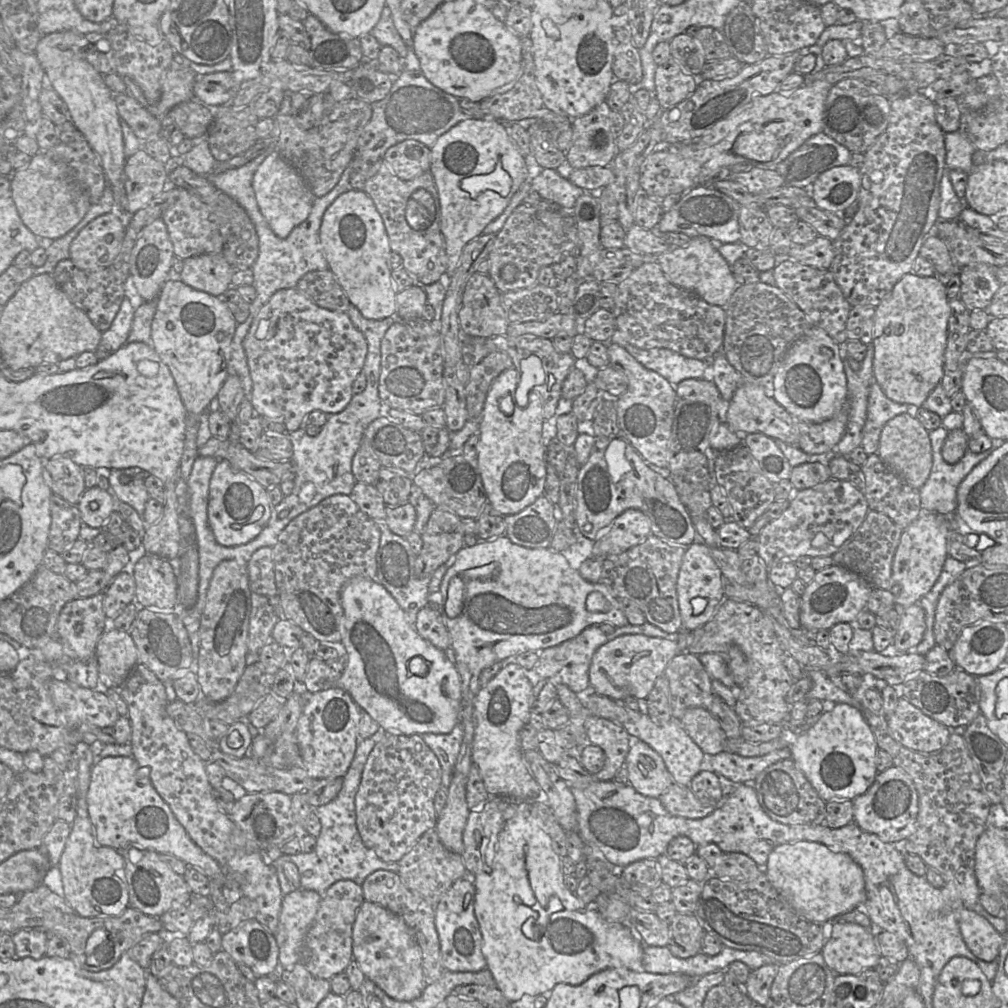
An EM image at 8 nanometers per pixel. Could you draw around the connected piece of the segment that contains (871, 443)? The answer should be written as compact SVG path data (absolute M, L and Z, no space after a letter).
M873 382L870 386L866 420L862 429L861 447L866 454L877 454L882 429L889 420L903 413L914 415L915 408L918 407L890 400L880 386Z

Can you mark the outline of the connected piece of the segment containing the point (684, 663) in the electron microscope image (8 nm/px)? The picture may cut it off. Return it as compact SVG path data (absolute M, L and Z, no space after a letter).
M679 652L667 664L664 675L669 681L671 715L681 719L687 709L706 708L713 700L712 678L698 657Z

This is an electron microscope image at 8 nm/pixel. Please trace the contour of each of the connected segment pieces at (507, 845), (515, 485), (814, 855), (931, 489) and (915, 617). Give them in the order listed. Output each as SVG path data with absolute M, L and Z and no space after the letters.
M514 816L510 818L509 820L506 820L498 834L497 842L495 844L495 855L493 858L493 861L491 865L489 866L486 864L486 857L484 862L484 869L481 872L478 872L475 874L475 881L474 881L474 887L475 887L475 894L474 894L474 914L477 919L477 922L479 924L479 929L482 935L482 954L486 960L486 968L490 971L490 973L493 976L493 979L496 983L497 988L501 991L501 993L504 995L504 997L511 1003L519 1001L524 995L529 995L532 997L536 997L539 995L542 995L544 992L552 991L552 989L555 987L555 985L560 983L565 983L569 985L580 985L582 982L584 982L586 979L591 977L592 975L601 972L603 970L609 969L609 968L627 968L631 970L642 970L642 958L644 954L644 944L640 940L640 938L633 933L633 931L626 927L625 925L622 925L618 922L611 922L606 920L599 911L595 910L591 906L586 905L583 903L576 895L575 893L571 892L566 885L564 884L564 874L561 871L561 864L560 864L560 857L552 848L552 840L550 836L542 829L540 828L533 819L526 819L523 816Z
M514 368L504 370L492 383L486 397L482 419L479 423L477 463L487 502L502 516L516 514L544 495L546 480L545 446L542 437L544 424L542 396L530 391L528 403L520 407L514 400L519 383L519 372Z
M796 841L776 846L769 854L765 874L782 899L805 919L831 924L836 918L862 907L865 878L861 866L850 855L833 852L813 841Z
M942 425L935 430L929 431L929 438L932 447L932 469L925 484L919 489L920 503L923 511L936 512L938 514L951 514L957 509L957 488L972 469L981 461L986 459L995 448L1000 447L1004 440L992 440L992 448L982 453L973 453L969 449L966 450L964 456L955 464L948 464L942 457L942 447L947 438L949 431Z
M914 603L906 608L895 605L894 609L899 614L899 626L890 644L883 655L898 655L914 650L923 638L926 623L925 613L919 603Z

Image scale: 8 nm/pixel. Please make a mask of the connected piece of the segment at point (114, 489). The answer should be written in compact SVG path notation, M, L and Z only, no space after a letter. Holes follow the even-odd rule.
M131 467L124 469L111 469L108 477L110 491L118 502L123 502L133 507L142 518L145 511L146 502L150 496L144 485L141 468ZM121 475L130 477L127 484L122 484L119 480Z

